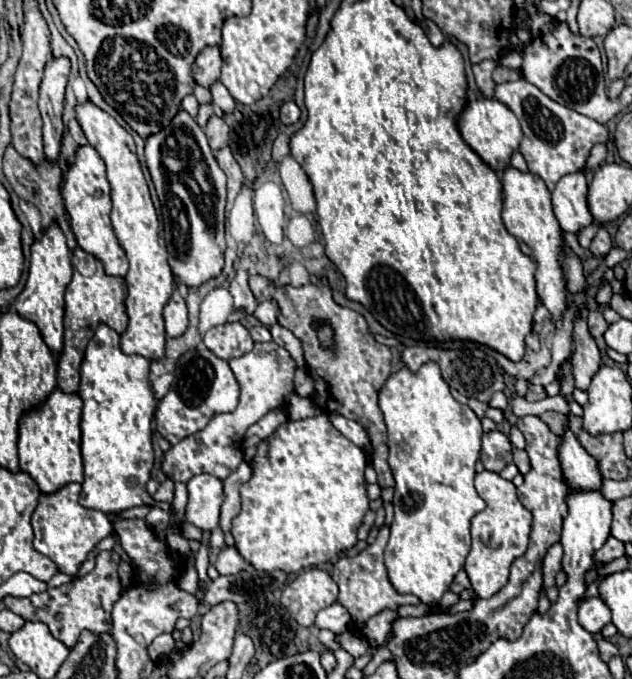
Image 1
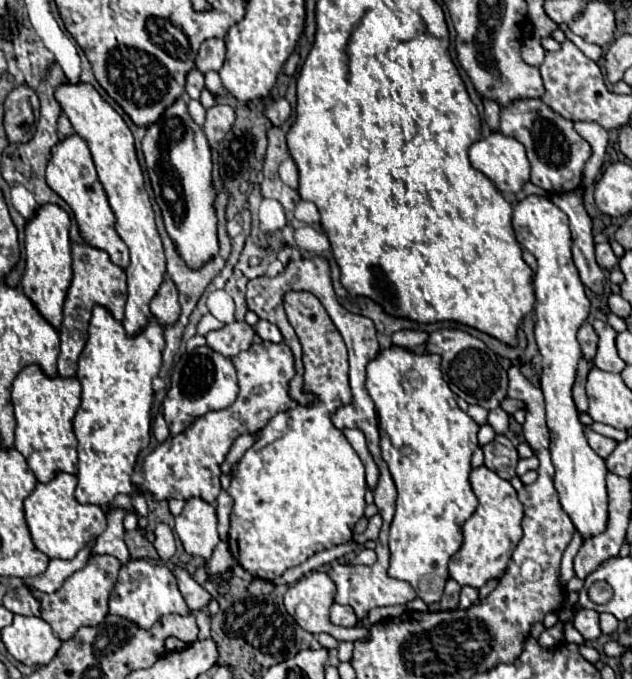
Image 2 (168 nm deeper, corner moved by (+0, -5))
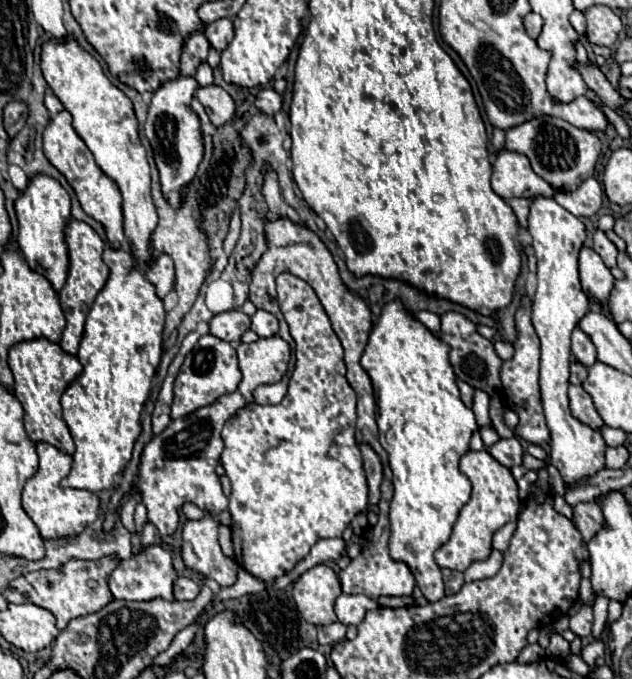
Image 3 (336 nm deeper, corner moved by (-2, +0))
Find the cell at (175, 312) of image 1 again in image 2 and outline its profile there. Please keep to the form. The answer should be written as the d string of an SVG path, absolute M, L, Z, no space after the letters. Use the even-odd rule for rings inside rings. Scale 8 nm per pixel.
M170 278L162 282L160 290L156 292L156 298L152 298L152 302L150 302L150 310L158 318L158 322L164 326L174 324L178 320L178 314L180 314L178 294L176 294L176 286Z

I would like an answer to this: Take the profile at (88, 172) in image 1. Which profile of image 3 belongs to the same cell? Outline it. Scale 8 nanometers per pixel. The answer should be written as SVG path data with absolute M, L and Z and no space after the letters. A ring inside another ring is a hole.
M62 111L52 117L50 125L46 127L44 133L44 155L48 161L66 177L70 187L74 189L84 213L88 213L92 219L102 223L108 245L112 249L122 249L124 245L124 231L122 231L122 197L118 193L118 187L114 181L110 181L100 167L94 161L94 155L86 147L86 143L80 139L80 135L72 127L72 115L68 111Z

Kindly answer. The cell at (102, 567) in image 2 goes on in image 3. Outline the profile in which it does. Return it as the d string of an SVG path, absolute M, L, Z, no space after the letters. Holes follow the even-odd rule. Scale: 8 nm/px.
M106 555L96 561L78 561L72 559L62 565L62 569L50 569L50 571L34 571L26 573L18 579L14 579L8 589L4 591L4 597L8 603L32 603L38 607L48 609L56 617L56 627L64 629L72 619L84 617L90 613L100 611L112 601L112 593L108 589L108 577L118 567L118 559L114 555Z

